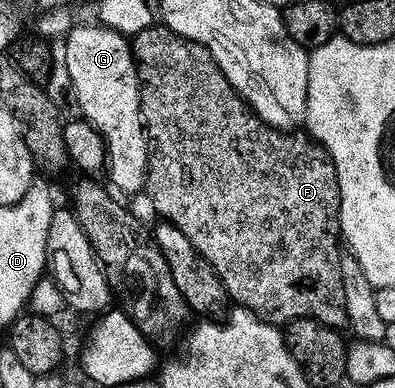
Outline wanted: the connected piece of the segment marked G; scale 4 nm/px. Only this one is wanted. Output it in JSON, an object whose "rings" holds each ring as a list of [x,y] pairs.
{"rings":[[[101,23],[93,24],[75,24],[64,37],[72,98],[82,112],[79,114],[96,127],[106,144],[109,184],[119,194],[134,193],[137,189],[139,192],[146,184],[146,160],[150,147],[146,140],[146,126],[142,123],[138,66],[134,64],[131,42],[123,34]]]}

